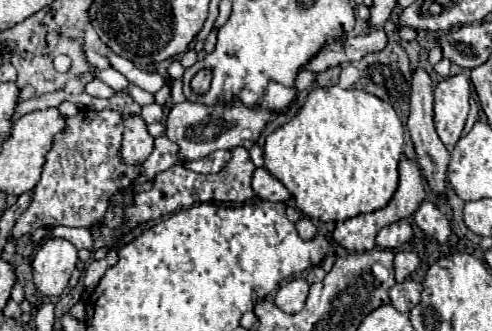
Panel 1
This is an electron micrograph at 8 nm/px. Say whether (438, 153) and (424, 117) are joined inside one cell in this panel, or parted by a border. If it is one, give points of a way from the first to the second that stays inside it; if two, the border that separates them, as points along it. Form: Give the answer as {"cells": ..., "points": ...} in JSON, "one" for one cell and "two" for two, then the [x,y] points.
{"cells":"one","points":[[433,136]]}

